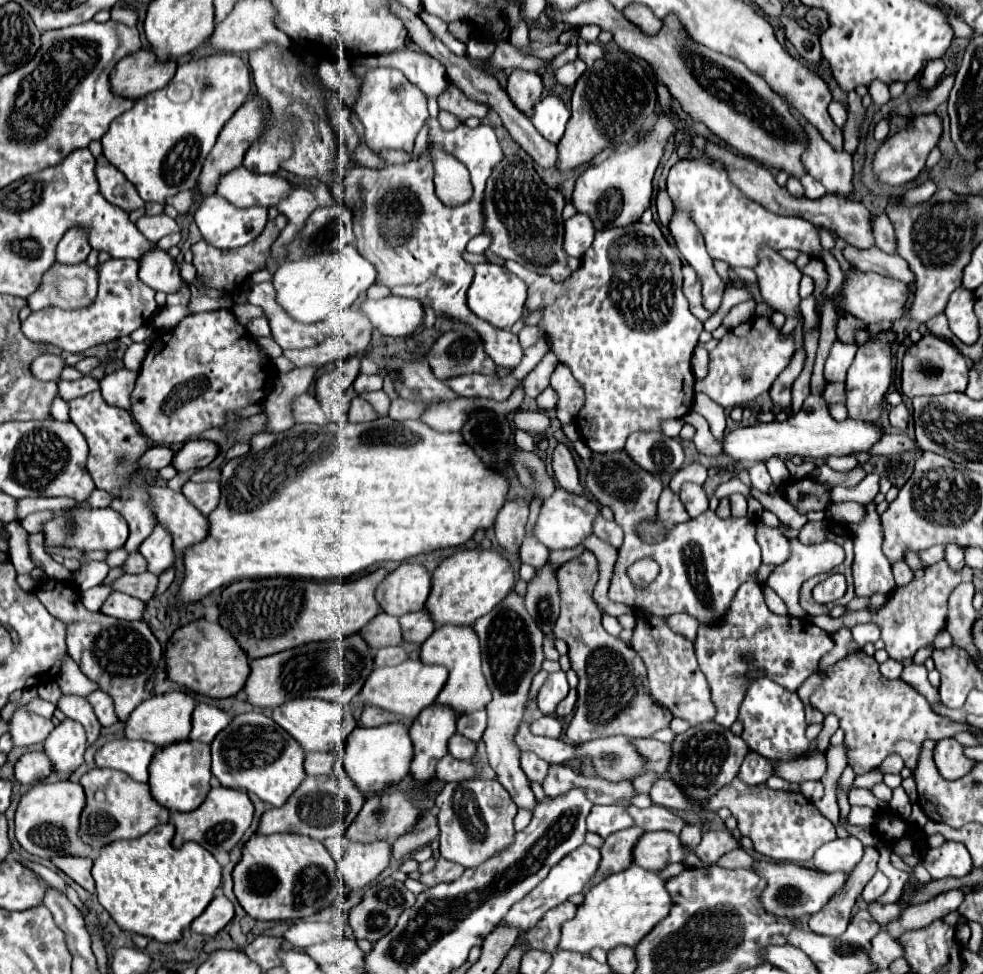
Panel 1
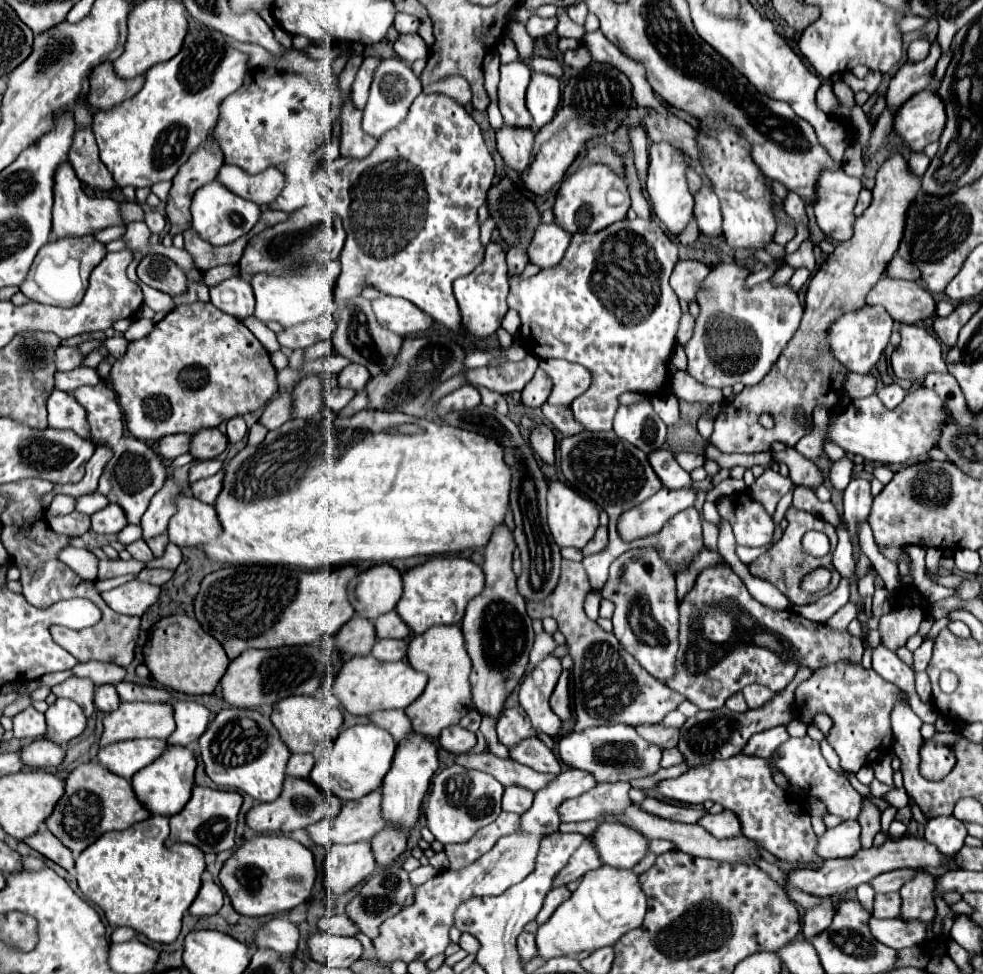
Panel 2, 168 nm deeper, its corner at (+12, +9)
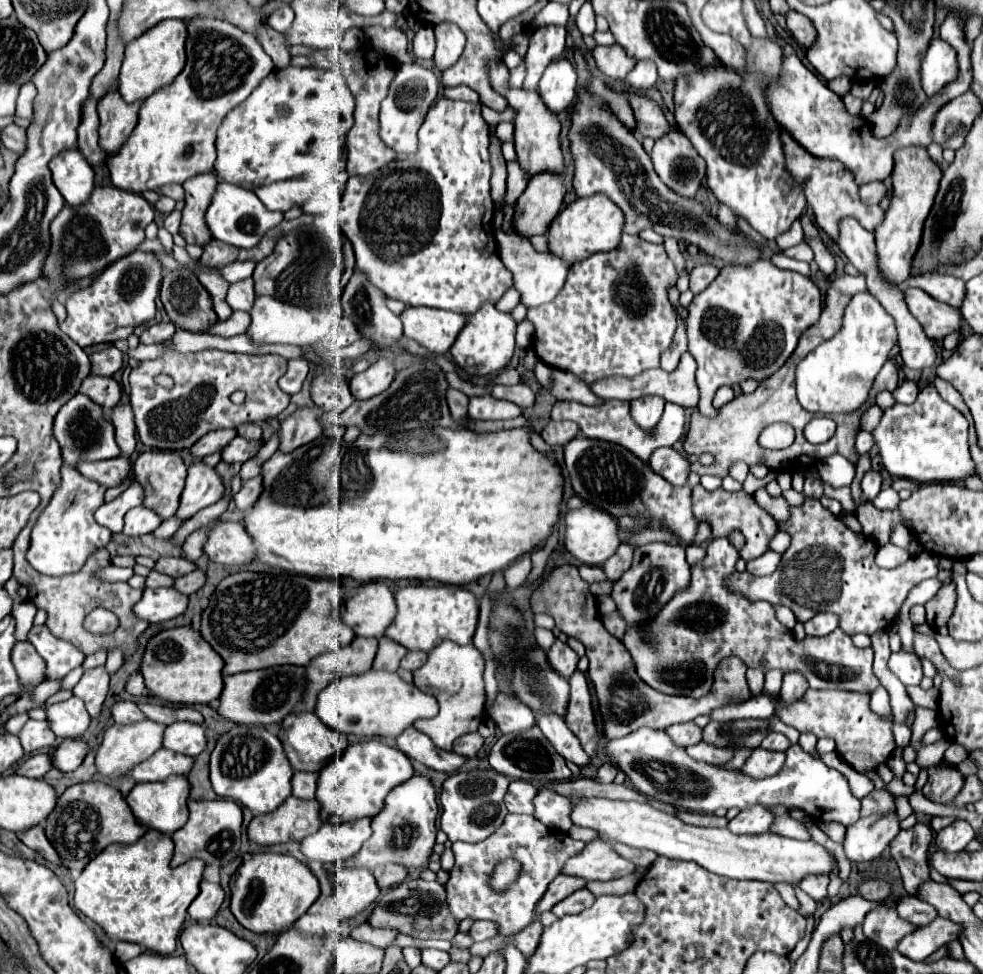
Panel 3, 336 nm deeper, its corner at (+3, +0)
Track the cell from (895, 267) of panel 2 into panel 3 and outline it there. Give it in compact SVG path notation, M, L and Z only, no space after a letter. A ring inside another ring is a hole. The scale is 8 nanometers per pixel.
M910 274L910 288L920 288L928 292L932 298L960 308L964 300L964 282L954 276L938 276L938 274Z

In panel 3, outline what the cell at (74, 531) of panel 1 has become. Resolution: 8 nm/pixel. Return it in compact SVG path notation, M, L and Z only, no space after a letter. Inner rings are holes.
M136 506L130 512L126 512L122 534L124 536L144 536L144 534L150 534L152 530L156 530L160 526L160 522L162 520L152 510L148 510L144 506Z

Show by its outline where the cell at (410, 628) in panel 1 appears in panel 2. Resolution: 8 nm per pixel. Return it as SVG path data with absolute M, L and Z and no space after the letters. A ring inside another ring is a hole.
M395 611L379 617L373 625L379 639L405 639L411 635L411 629L399 619Z

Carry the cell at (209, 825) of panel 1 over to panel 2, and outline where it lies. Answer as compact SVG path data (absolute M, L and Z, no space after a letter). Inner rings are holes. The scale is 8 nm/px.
M193 787L193 795L189 803L183 807L181 813L169 819L171 835L165 845L171 847L175 843L189 843L189 845L199 847L203 853L221 853L225 849L231 849L241 803L243 803L243 797L237 791Z

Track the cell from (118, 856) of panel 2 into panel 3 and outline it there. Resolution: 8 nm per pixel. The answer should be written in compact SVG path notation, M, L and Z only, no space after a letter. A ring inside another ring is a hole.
M148 830L134 844L108 846L76 878L74 906L98 922L114 942L136 942L158 954L172 954L188 916L188 906L200 894L202 872L206 868L200 858L170 868L172 854L172 838L158 830Z

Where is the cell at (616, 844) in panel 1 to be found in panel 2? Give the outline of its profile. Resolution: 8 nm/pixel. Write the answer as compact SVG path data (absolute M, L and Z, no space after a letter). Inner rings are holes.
M587 837L583 841L583 845L571 855L571 859L567 861L567 865L555 875L553 879L553 887L559 887L559 885L567 885L571 881L577 881L581 879L587 871L593 871L593 869L599 869L601 863L599 863L599 855L595 853L593 845L591 845L591 839Z

